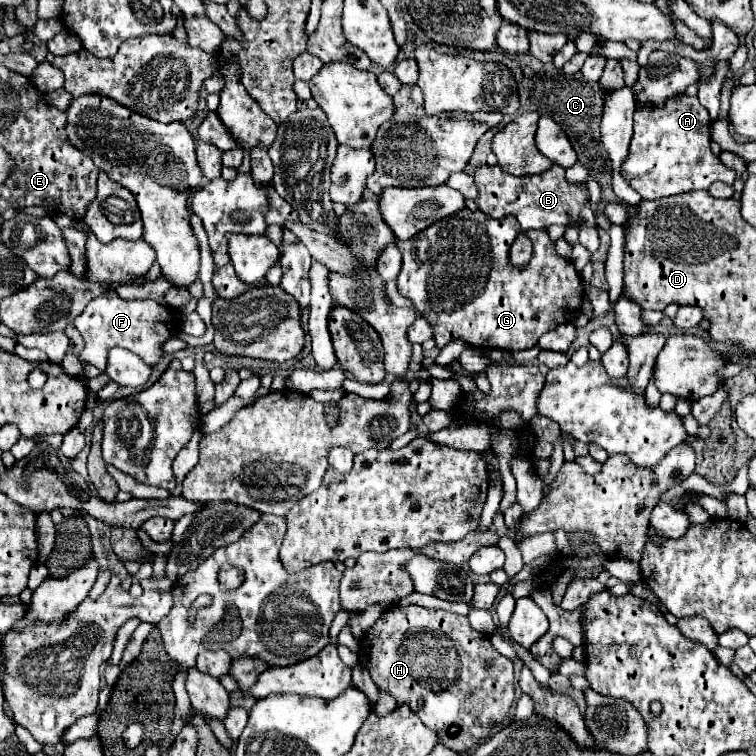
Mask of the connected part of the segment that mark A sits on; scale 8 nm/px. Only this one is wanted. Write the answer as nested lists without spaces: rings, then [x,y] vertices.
[[[674,96],[664,108],[642,104],[634,112],[634,136],[628,156],[622,164],[622,176],[644,200],[684,194],[690,190],[708,190],[716,180],[732,184],[736,172],[720,162],[710,150],[710,116],[696,96]]]

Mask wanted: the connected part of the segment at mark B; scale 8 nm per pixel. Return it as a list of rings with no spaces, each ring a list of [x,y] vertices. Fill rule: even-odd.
[[[552,164],[542,174],[532,176],[512,176],[500,170],[500,166],[482,166],[474,174],[478,186],[478,208],[492,218],[516,216],[522,230],[530,228],[548,228],[552,224],[558,226],[580,226],[580,210],[590,202],[588,188],[584,184],[570,184],[566,180],[566,168]]]

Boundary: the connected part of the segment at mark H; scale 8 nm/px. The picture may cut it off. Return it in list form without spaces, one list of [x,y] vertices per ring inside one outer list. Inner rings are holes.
[[[418,604],[408,608],[390,608],[382,612],[376,624],[360,638],[358,656],[360,666],[370,672],[376,686],[388,690],[398,704],[410,704],[426,728],[440,732],[440,744],[456,752],[468,752],[470,748],[482,744],[512,714],[516,684],[512,662],[492,646],[486,634],[472,630],[466,616],[446,610],[426,610]],[[486,662],[492,666],[486,668]],[[452,724],[460,728],[456,736],[446,732]]]

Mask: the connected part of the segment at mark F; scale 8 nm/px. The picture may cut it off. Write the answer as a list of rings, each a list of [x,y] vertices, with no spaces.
[[[115,291],[104,293],[92,300],[84,312],[76,318],[76,328],[84,338],[84,350],[80,352],[82,366],[96,366],[100,370],[106,368],[108,350],[114,346],[128,348],[130,352],[138,354],[146,364],[154,366],[160,360],[160,344],[172,336],[172,328],[176,320],[172,318],[174,312],[162,308],[151,299],[126,301],[121,299]]]

